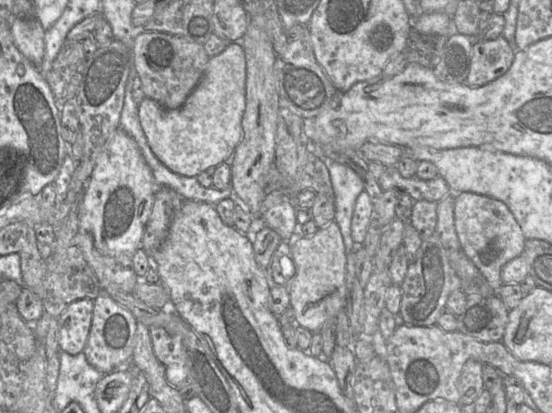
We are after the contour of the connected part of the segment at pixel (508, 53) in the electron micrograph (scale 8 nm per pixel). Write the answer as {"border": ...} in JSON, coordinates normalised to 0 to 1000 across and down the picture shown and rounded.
{"border":[[[911,85],[897,97],[861,97],[844,201],[853,211],[871,211],[906,189],[924,167],[933,128],[933,111]]]}

